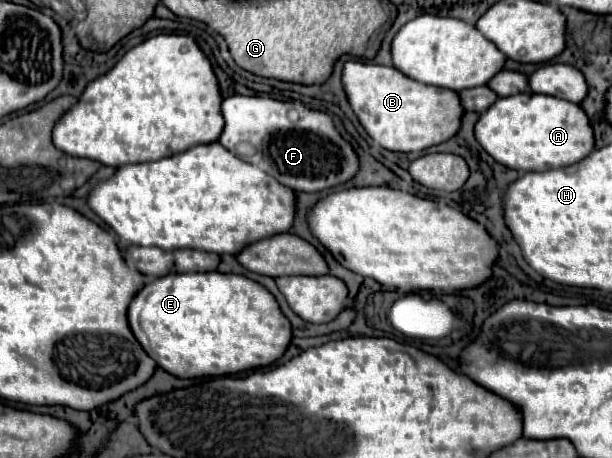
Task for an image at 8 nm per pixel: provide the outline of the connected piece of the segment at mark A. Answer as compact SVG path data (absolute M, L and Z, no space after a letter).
M534 92L498 98L480 114L474 136L496 162L522 172L542 172L576 164L594 148L594 132L578 104Z

